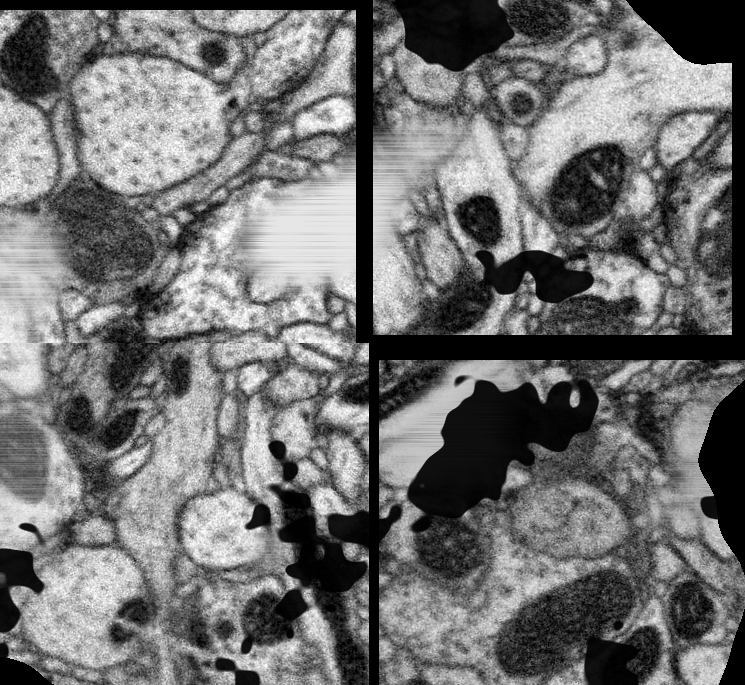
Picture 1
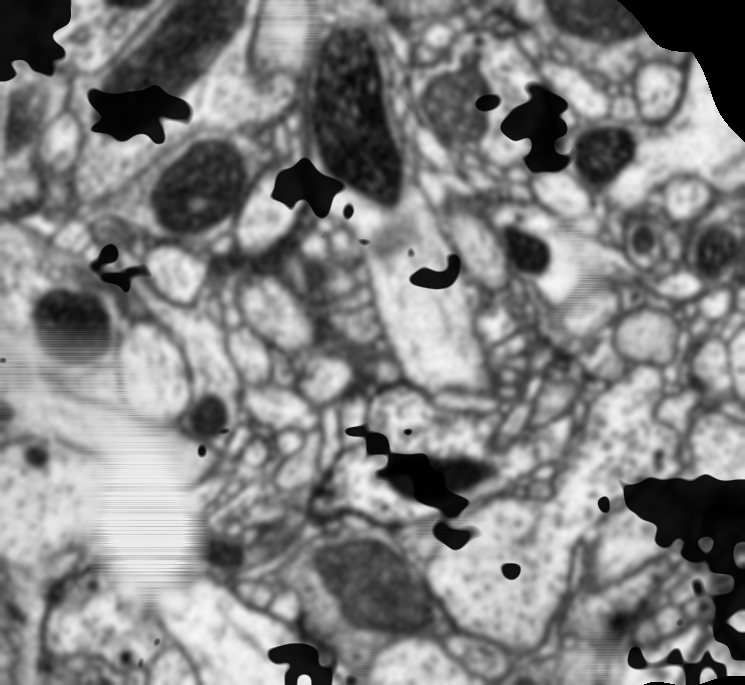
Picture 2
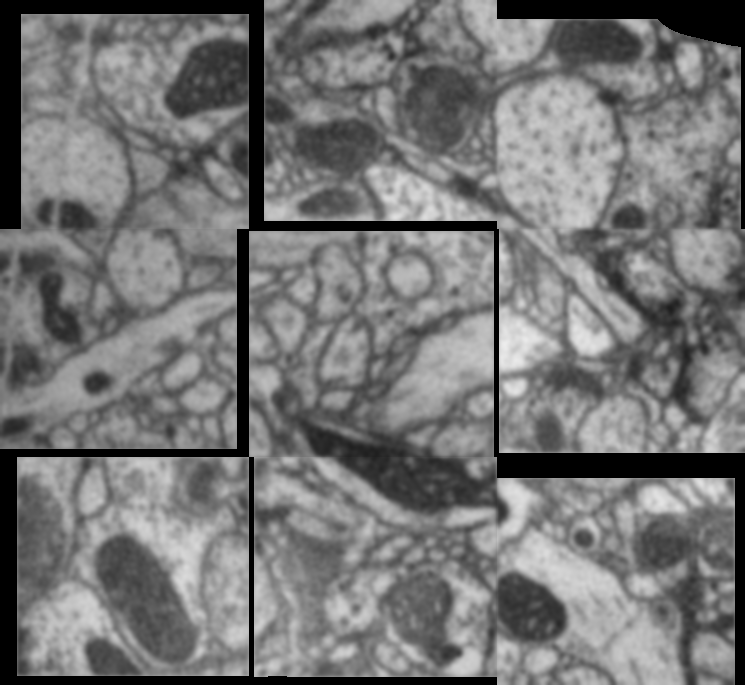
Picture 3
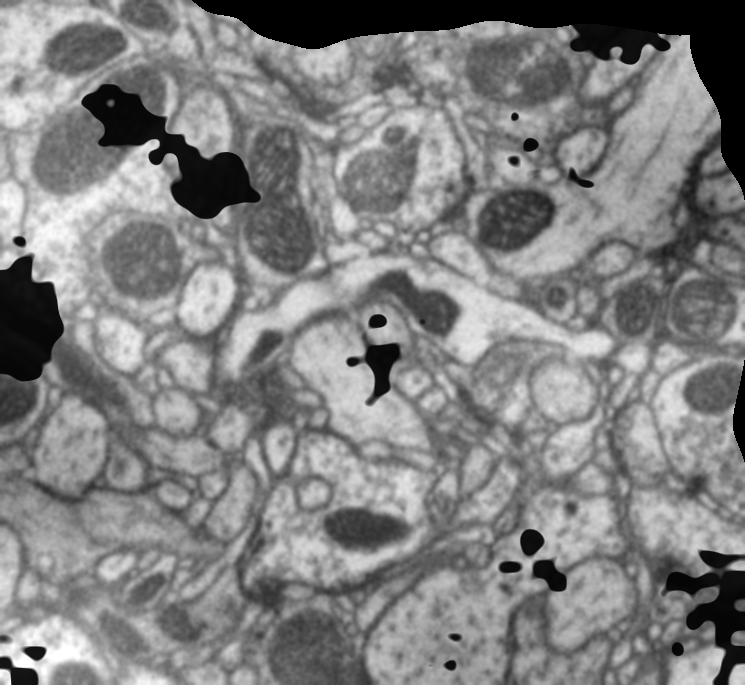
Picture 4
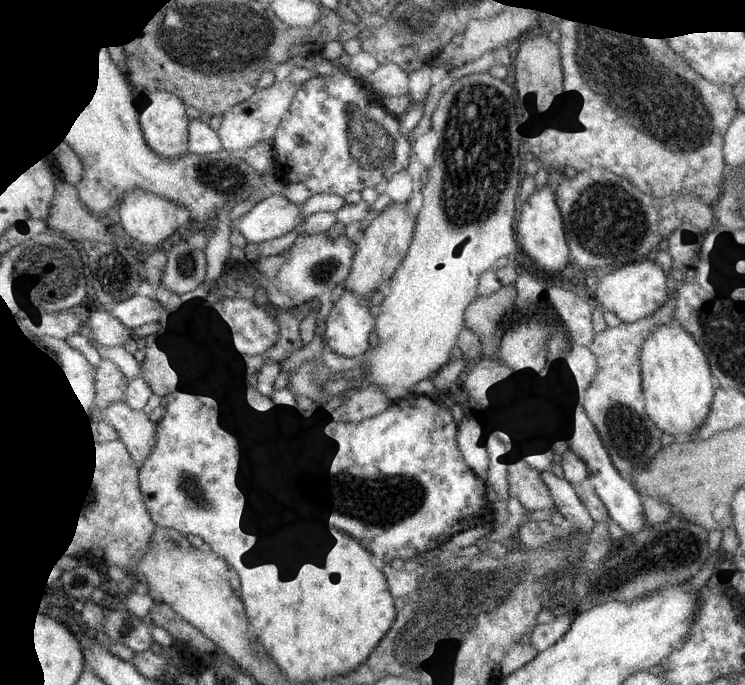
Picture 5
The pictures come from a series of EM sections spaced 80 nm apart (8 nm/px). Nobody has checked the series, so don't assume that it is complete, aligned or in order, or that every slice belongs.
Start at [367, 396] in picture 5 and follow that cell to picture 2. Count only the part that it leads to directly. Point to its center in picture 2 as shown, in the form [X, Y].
[450, 399]

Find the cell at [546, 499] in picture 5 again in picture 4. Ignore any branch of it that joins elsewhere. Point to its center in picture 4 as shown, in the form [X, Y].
[230, 513]

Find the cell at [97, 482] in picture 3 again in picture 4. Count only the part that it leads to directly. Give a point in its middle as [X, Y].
[8, 208]

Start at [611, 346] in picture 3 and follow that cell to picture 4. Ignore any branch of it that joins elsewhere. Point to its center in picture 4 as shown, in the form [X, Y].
[379, 517]

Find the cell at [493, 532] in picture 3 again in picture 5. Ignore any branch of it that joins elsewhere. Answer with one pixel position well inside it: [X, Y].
[268, 220]

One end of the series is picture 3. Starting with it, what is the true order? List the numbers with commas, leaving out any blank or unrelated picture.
3, 1, 4, 2, 5

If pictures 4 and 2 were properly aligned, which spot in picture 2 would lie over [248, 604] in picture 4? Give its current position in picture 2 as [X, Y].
[308, 534]

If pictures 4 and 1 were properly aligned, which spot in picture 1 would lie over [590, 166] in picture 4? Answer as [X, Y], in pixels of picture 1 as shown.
[671, 122]

